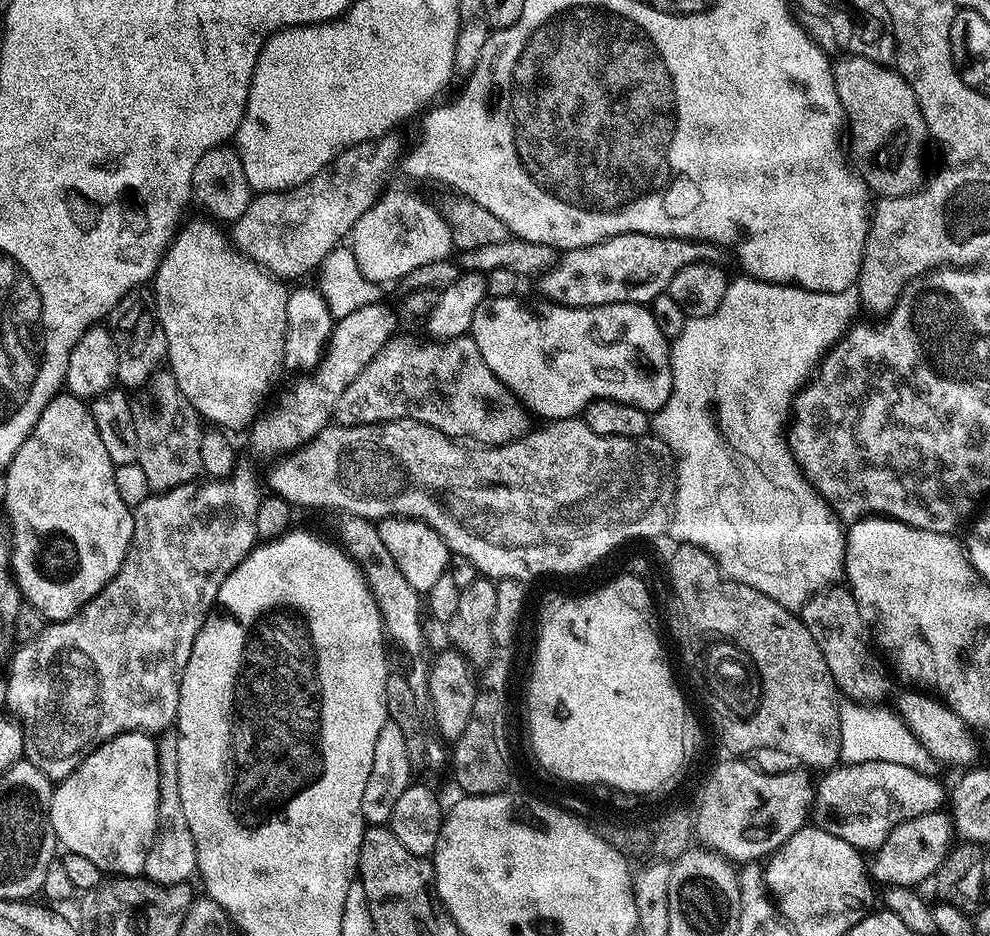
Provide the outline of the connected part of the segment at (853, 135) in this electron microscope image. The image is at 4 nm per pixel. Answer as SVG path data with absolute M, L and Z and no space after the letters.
M848 56L837 60L840 61L832 64L832 77L840 99L840 110L846 121L846 156L851 167L869 193L877 197L905 196L916 191L922 183L920 156L916 151L919 150L920 143L926 140L928 127L914 98L914 90L910 90L899 71L891 67L875 64L873 60L861 56Z

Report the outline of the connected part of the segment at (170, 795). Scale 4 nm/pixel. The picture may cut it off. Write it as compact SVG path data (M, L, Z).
M169 730L159 737L156 749L158 750L158 822L156 823L156 837L152 849L146 854L143 875L153 883L159 885L182 884L191 881L197 875L196 847L194 834L190 834L190 822L186 822L186 813L182 806L182 790L178 790L178 742L179 735Z

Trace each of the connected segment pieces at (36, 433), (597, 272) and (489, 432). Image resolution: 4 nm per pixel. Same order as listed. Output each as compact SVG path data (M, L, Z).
M58 394L48 403L46 410L42 410L34 430L30 430L26 442L18 446L18 454L14 454L14 458L3 473L3 476L5 475L4 506L8 510L6 518L12 523L12 541L14 542L12 569L20 587L20 595L41 612L45 621L68 620L74 614L78 614L85 604L91 602L112 581L114 574L118 574L126 558L126 550L134 534L134 518L132 517L133 509L122 502L121 495L118 494L114 484L116 467L117 465L112 463L110 454L106 454L106 445L102 442L102 437L98 435L98 426L94 426L91 407L79 396Z
M627 232L612 236L586 248L565 251L557 265L539 281L551 303L565 308L597 308L603 304L651 305L654 298L665 295L670 278L682 266L712 262L717 245L699 240L682 240L678 236L651 236Z
M471 335L456 336L453 340L445 342L429 343L429 348L423 348L420 344L415 344L412 340L400 340L401 338L393 338L382 351L370 361L362 370L362 374L358 374L358 378L354 378L354 382L350 382L350 386L346 386L346 390L342 390L342 394L336 403L334 420L337 424L345 424L346 426L358 426L359 424L386 424L389 420L414 420L418 424L425 424L434 430L441 432L444 436L455 438L460 442L471 442L476 446L499 446L501 444L512 444L516 440L527 436L530 431L530 413L524 407L524 403L517 398L512 391L509 390L503 382L496 377L494 370L490 370L490 366L486 366L486 362L482 359L482 353L478 351L478 346L472 340Z

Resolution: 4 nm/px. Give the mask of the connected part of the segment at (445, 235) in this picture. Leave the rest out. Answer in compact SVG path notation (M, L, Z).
M385 191L352 228L350 247L362 274L374 283L387 286L391 280L403 281L410 270L426 266L430 262L449 259L453 251L452 229L424 200L416 200L412 192Z

